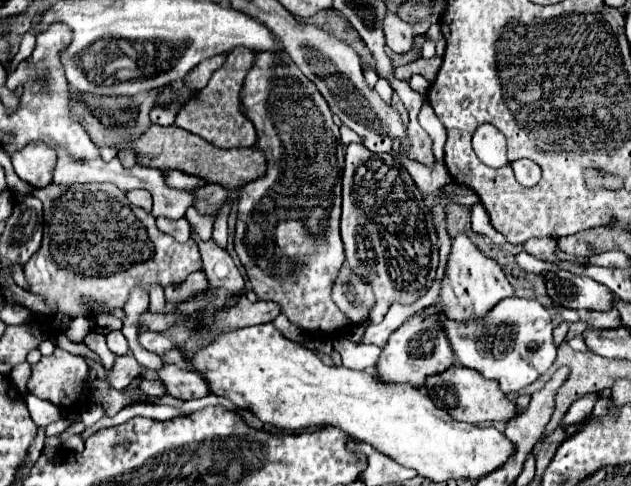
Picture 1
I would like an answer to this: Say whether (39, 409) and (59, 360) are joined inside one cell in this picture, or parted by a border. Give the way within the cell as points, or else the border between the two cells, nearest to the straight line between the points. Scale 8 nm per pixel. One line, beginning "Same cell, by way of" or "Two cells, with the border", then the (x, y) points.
Two cells, with the border (29, 395), (51, 401), (66, 410)

